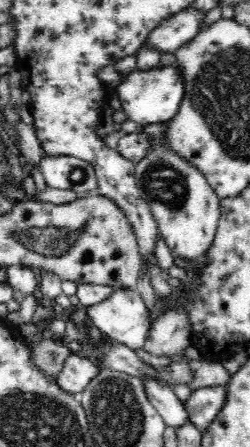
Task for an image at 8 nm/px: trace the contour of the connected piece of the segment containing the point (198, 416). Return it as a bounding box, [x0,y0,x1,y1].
[181,387,225,431]

